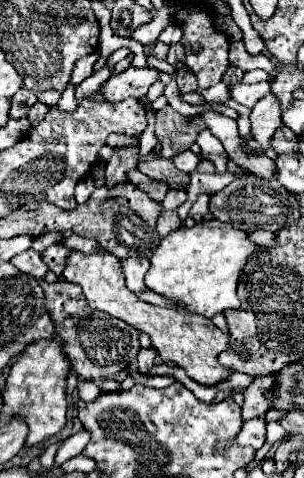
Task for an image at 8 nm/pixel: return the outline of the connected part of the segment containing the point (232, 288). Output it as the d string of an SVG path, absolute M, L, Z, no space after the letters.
M217 219L203 221L195 227L181 227L163 237L159 247L153 251L145 283L149 291L173 301L177 309L211 319L217 313L237 309L241 305L237 297L239 275L247 259L257 255L257 251L259 247L249 241L247 231L239 231Z

